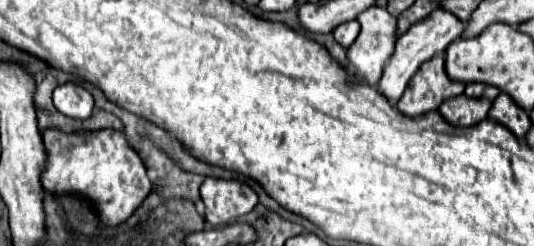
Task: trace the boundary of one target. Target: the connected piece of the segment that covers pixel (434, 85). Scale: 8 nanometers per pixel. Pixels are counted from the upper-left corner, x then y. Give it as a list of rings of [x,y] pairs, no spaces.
[[[438,54],[432,60],[424,62],[414,74],[404,96],[398,102],[398,110],[410,118],[418,118],[432,110],[438,110],[444,100],[456,98],[460,94],[464,94],[464,86],[448,78],[444,56]]]

